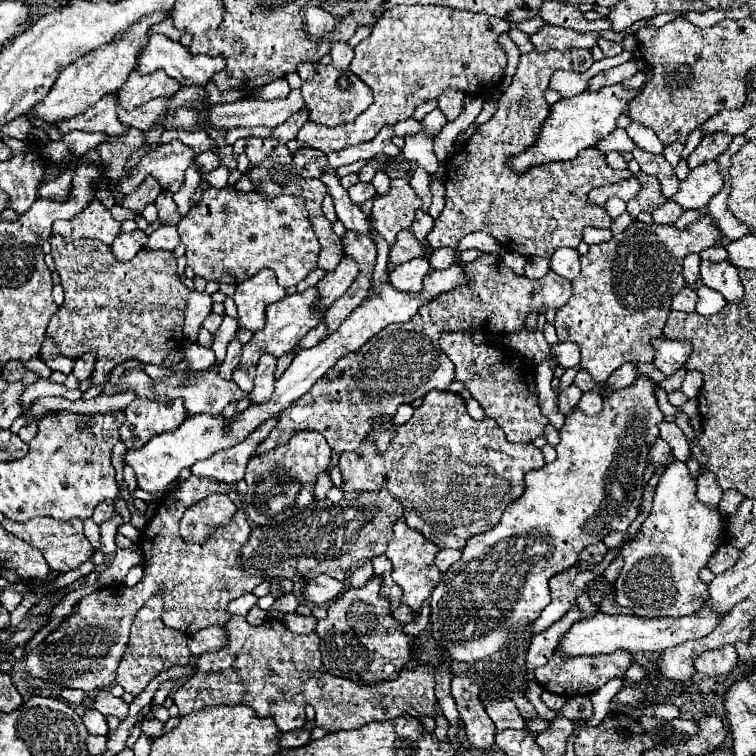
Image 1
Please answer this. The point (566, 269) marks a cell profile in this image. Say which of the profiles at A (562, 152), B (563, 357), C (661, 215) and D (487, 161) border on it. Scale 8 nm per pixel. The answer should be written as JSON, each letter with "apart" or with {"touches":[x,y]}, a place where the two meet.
{"A":"apart","B":"apart","C":"apart","D":{"touches":[561,247]}}

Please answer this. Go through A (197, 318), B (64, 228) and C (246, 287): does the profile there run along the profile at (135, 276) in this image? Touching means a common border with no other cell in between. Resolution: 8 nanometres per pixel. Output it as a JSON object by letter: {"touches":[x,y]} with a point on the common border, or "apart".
{"A":{"touches":[183,321]},"B":{"touches":[82,239]},"C":"apart"}

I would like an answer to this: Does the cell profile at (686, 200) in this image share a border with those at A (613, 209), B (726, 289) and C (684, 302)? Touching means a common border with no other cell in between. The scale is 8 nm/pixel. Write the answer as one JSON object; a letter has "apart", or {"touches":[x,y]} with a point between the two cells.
{"A":"apart","B":"apart","C":"apart"}

